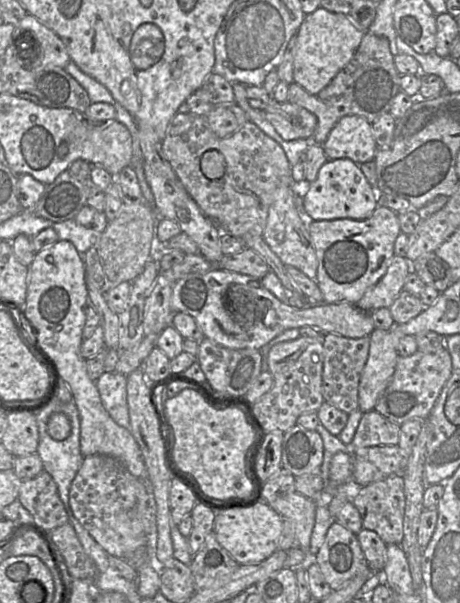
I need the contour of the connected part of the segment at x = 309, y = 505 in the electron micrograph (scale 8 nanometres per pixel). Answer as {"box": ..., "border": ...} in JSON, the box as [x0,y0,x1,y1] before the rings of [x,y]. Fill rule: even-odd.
{"box":[267,492,318,552],"border":[[[294,492],[267,504],[282,518],[295,521],[299,548],[309,552],[318,503],[312,498]]]}

